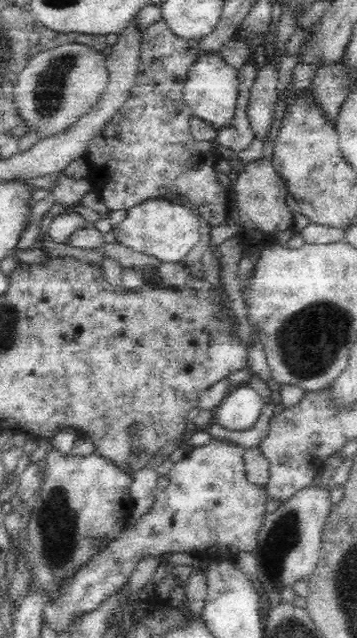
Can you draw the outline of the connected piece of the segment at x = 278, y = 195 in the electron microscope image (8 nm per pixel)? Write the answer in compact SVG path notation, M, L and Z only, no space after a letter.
M263 157L243 166L238 171L238 178L233 186L232 198L239 208L239 220L243 225L259 229L266 234L274 234L293 227L292 214L285 203L288 189L271 161Z

